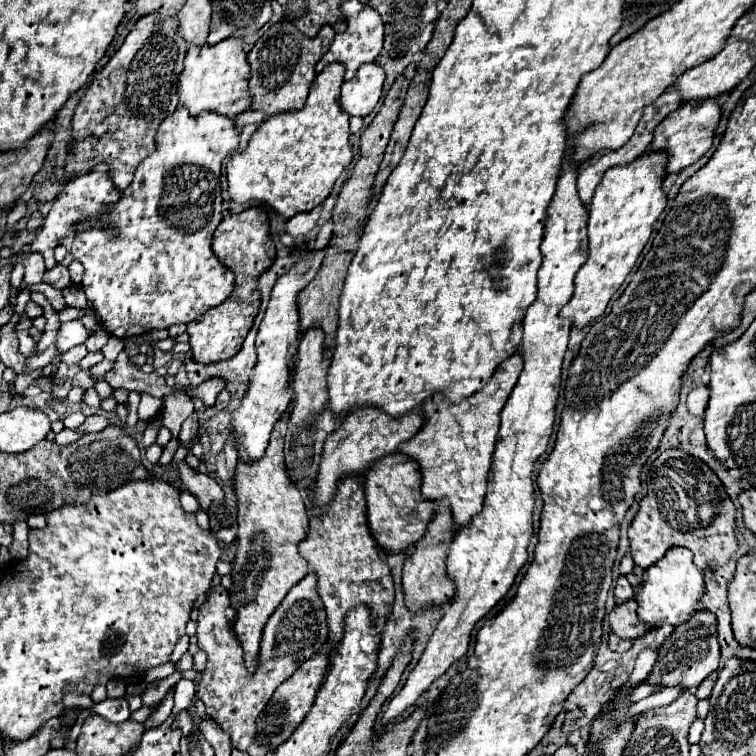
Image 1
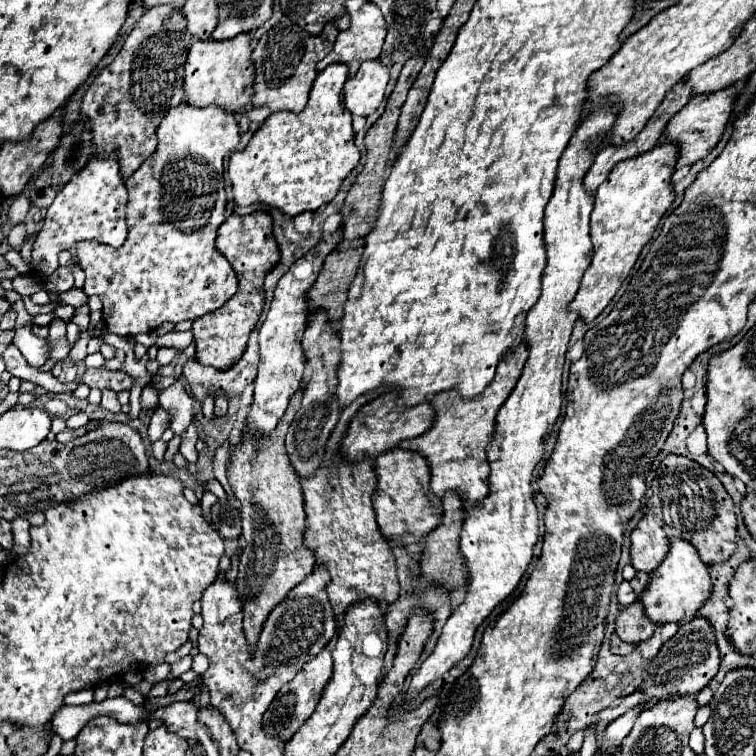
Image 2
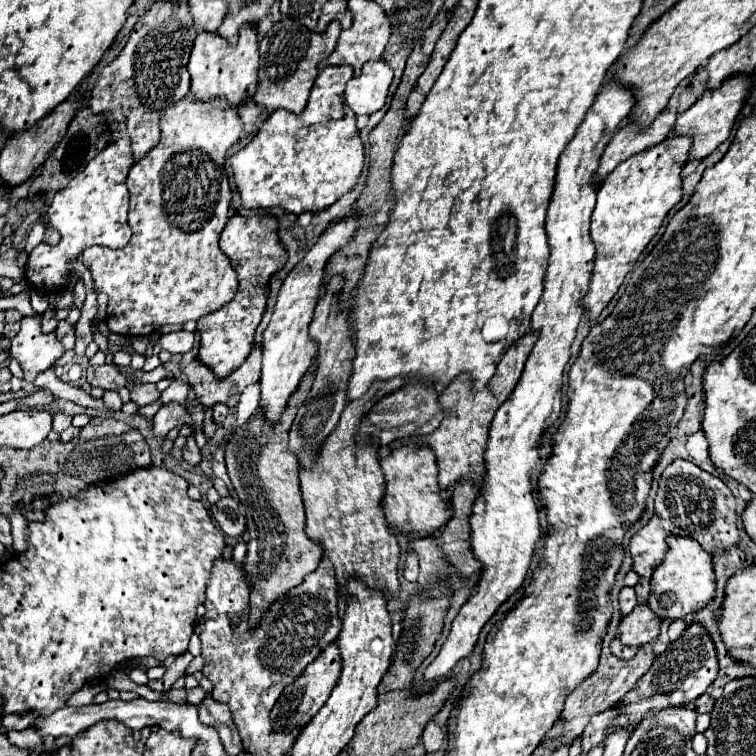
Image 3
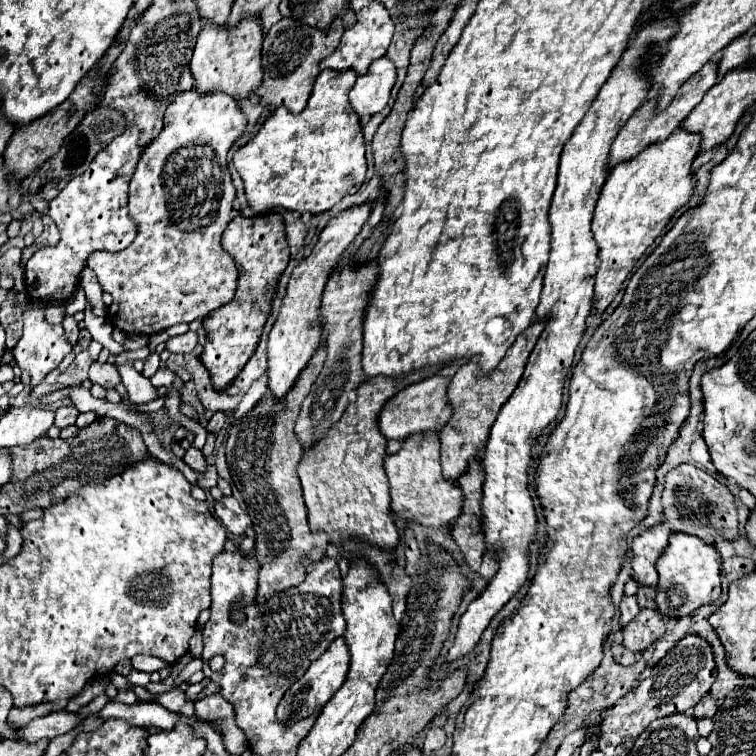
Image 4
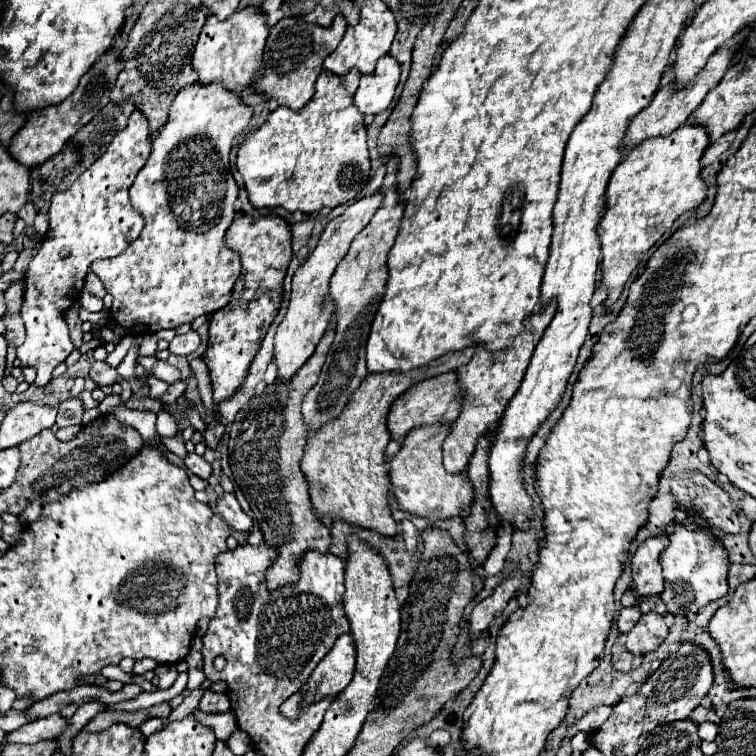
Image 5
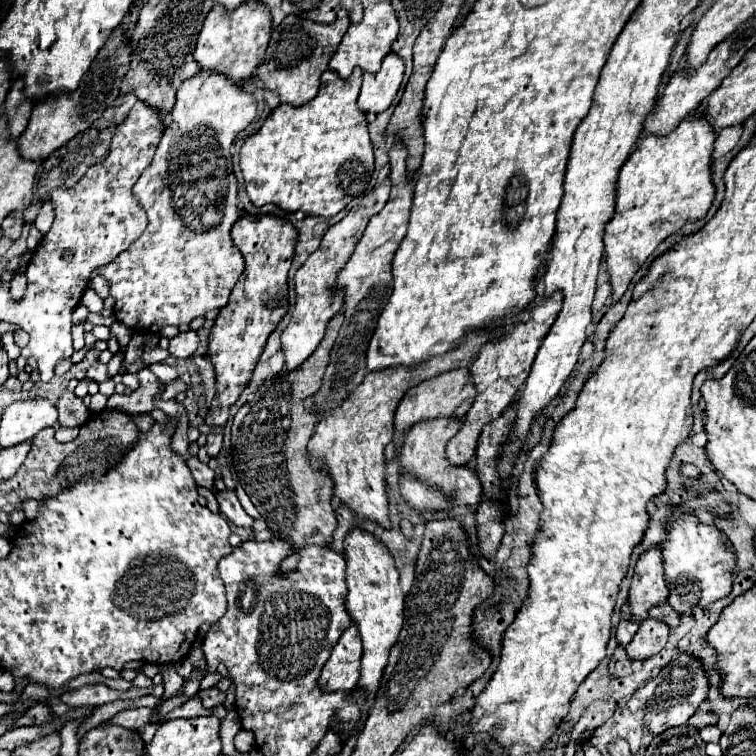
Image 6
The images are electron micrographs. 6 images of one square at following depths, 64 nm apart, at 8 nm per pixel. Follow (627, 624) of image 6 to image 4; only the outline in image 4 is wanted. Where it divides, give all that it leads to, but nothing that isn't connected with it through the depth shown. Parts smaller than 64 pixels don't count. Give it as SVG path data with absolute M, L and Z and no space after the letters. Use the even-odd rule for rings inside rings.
M624 596L622 598L622 602L620 602L620 624L622 626L626 626L636 614L638 614L638 610L640 610L640 606L638 606L638 602L636 602L636 596Z

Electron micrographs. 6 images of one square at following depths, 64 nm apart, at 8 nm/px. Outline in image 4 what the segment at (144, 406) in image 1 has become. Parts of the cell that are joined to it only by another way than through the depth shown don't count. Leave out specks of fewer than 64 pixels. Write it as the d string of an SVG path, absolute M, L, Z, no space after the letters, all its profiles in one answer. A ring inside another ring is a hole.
M128 362L124 366L118 366L118 372L122 376L122 384L128 390L128 396L130 396L132 404L146 404L146 402L158 398L158 390L150 384L148 378L144 378L140 372L134 370L132 362Z

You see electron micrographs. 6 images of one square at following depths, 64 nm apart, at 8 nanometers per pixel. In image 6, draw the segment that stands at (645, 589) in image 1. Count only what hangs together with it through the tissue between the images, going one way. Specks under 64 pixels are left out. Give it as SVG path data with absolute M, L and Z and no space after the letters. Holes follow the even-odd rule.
M676 510L670 516L668 538L662 542L662 556L664 578L670 590L666 602L678 614L692 614L694 608L706 608L732 590L730 572L736 570L736 554L722 532L714 526L700 524L692 510Z

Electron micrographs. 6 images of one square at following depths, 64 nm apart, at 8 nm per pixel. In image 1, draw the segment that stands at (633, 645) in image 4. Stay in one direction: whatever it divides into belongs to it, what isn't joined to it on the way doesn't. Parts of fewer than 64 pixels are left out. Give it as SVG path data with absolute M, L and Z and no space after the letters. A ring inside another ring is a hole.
M626 600L622 604L616 604L612 612L608 612L608 620L612 626L612 632L618 634L620 638L638 638L648 632L648 626L638 620L636 616L636 602Z

